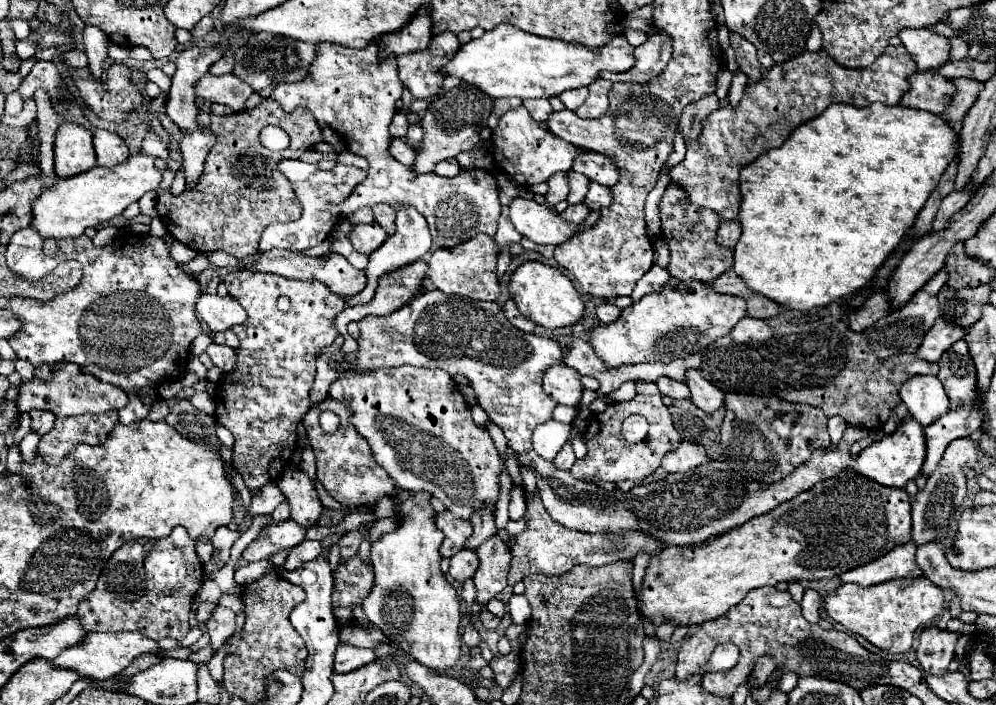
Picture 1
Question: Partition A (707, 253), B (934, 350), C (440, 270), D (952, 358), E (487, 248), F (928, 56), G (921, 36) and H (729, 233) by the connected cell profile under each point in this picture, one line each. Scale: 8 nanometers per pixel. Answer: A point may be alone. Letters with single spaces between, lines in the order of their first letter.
A
B
C E
D
F G
H

